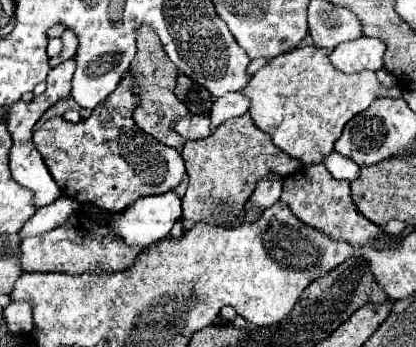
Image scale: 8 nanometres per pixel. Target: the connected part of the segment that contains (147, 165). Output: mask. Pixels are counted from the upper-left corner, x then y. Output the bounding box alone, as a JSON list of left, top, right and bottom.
[32,73,186,213]

